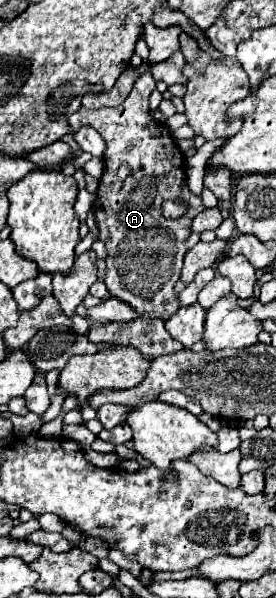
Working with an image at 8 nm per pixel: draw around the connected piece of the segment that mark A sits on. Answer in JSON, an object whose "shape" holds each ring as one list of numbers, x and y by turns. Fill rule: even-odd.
{"shape":[[149,72,141,74,121,106,101,110,81,108,75,112,69,118,69,134,75,134,81,126,91,126,107,142,107,152,103,156,105,172,99,180,93,212,99,226,99,240,107,250,105,286,109,294,133,306,139,316,167,320,181,308,173,286,181,276,191,222,205,208,201,198,187,188,185,154,177,148,169,128,149,118,149,96,153,90,153,76],[123,162,129,164,131,174,125,180,119,180,117,172],[167,198,183,198,189,204,189,212,181,220,165,220,159,208]]}

